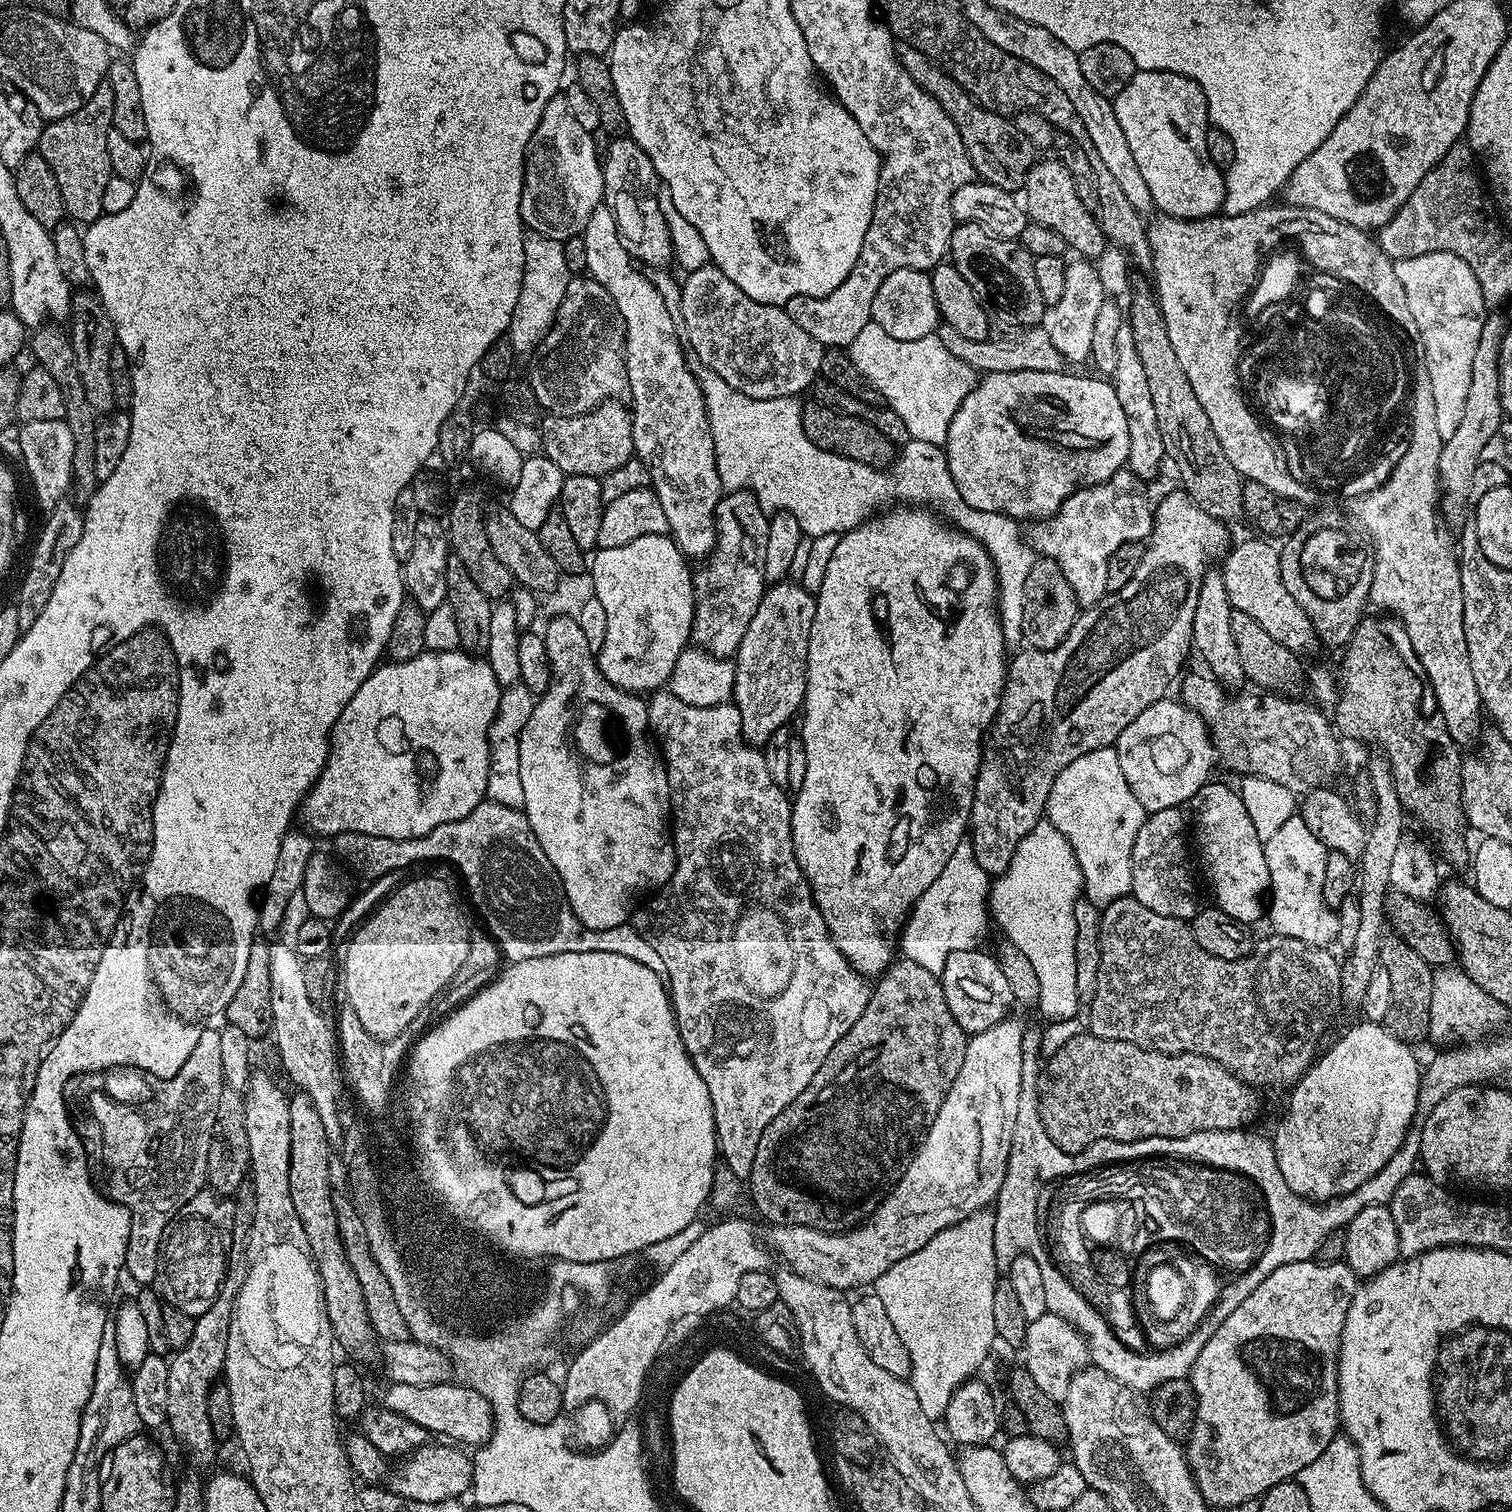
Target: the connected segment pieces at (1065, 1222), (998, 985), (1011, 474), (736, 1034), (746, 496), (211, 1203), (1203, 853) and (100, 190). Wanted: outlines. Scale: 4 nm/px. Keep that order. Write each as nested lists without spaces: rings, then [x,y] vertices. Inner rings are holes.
[[[1061,1183],[1057,1188],[1056,1201],[1053,1202],[1052,1209],[1048,1212],[1048,1234],[1046,1233],[1046,1244],[1051,1255],[1058,1258],[1060,1271],[1086,1298],[1086,1302],[1090,1302],[1090,1306],[1097,1308],[1102,1318],[1106,1318],[1118,1342],[1122,1342],[1122,1346],[1126,1346],[1131,1352],[1144,1352],[1146,1348],[1144,1331],[1136,1323],[1136,1311],[1132,1309],[1131,1291],[1112,1292],[1116,1290],[1110,1290],[1107,1282],[1098,1282],[1100,1274],[1094,1274],[1094,1266],[1086,1266],[1086,1268],[1076,1266],[1076,1210],[1092,1208],[1094,1198],[1076,1198],[1076,1188],[1072,1188],[1072,1184]]]
[[[979,947],[970,950],[958,950],[946,959],[945,968],[939,974],[940,985],[946,994],[946,1006],[950,1006],[950,1014],[954,1014],[954,1022],[962,1026],[965,1034],[975,1034],[990,1030],[1008,1015],[1008,1007],[1014,1001],[1010,982],[1006,982],[1006,974],[1002,974],[999,959]]]
[[[1014,370],[1013,372],[989,372],[977,383],[972,392],[958,406],[958,414],[954,416],[948,431],[946,451],[950,462],[950,474],[954,474],[954,486],[958,486],[958,494],[974,510],[997,512],[1010,516],[1017,522],[1032,520],[1040,522],[1060,511],[1062,502],[1070,498],[1080,488],[1089,488],[1095,484],[1106,482],[1116,472],[1121,471],[1128,463],[1130,454],[1130,426],[1126,426],[1126,413],[1122,410],[1122,402],[1118,402],[1118,394],[1114,390],[1111,379],[1099,375],[1071,376],[1071,371],[1043,372],[1042,370]]]
[[[668,690],[651,693],[646,703],[651,735],[662,753],[664,766],[668,770],[672,795],[670,835],[672,845],[676,848],[676,869],[671,882],[637,907],[630,923],[638,930],[638,934],[642,934],[642,938],[646,938],[646,942],[650,942],[650,946],[654,946],[654,950],[662,958],[663,975],[666,977],[666,987],[670,993],[672,1010],[676,1014],[680,1037],[702,1082],[706,1082],[706,1090],[710,1090],[710,1102],[716,1123],[716,1146],[722,1157],[723,1167],[725,1164],[728,1167],[725,1169],[731,1175],[744,1182],[747,1181],[754,1166],[754,1154],[758,1154],[758,1138],[762,1138],[766,1126],[770,1126],[770,1122],[774,1122],[774,1118],[778,1118],[778,1114],[782,1114],[782,1110],[786,1110],[786,1106],[790,1106],[790,1102],[794,1102],[794,1098],[798,1098],[798,1094],[802,1094],[802,1090],[810,1086],[810,1078],[818,1074],[818,1066],[826,1062],[826,1054],[830,1054],[830,1050],[839,1042],[842,1034],[846,1034],[846,1030],[850,1030],[850,1026],[854,1026],[854,1022],[862,1018],[862,1010],[870,995],[870,984],[865,977],[848,965],[848,959],[832,941],[828,928],[820,928],[820,924],[816,924],[816,913],[819,911],[812,912],[812,902],[810,902],[812,889],[808,887],[808,879],[800,871],[792,849],[792,800],[789,793],[774,782],[770,771],[766,770],[763,751],[745,740],[742,718],[735,703],[690,706],[689,703],[680,702]],[[803,924],[810,930],[804,936],[805,944],[800,944],[796,948],[792,935],[795,934],[796,928],[802,927]]]
[[[747,490],[721,495],[716,507],[716,547],[712,549],[712,555],[707,557],[708,568],[702,569],[701,572],[697,571],[694,576],[696,613],[692,623],[691,639],[693,645],[699,646],[714,657],[735,657],[742,638],[764,597],[766,591],[764,563],[769,519],[769,513],[760,505],[756,495]]]
[[[205,1190],[194,1194],[186,1206],[170,1222],[164,1235],[164,1244],[160,1248],[160,1274],[158,1277],[158,1292],[165,1305],[172,1305],[183,1314],[192,1317],[206,1314],[218,1298],[224,1287],[224,1276],[228,1273],[228,1249],[232,1246],[232,1231],[236,1225],[237,1205],[227,1196],[218,1192]]]
[[[1209,782],[1203,784],[1190,804],[1196,807],[1194,852],[1200,855],[1200,864],[1212,883],[1212,892],[1216,895],[1215,907],[1245,926],[1252,926],[1263,916],[1265,919],[1266,897],[1272,887],[1270,866],[1266,866],[1264,842],[1258,838],[1254,818],[1250,818],[1239,791],[1233,785],[1231,788],[1228,784]]]
[[[105,82],[94,90],[94,94],[90,94],[87,102],[74,110],[74,114],[47,121],[40,135],[38,155],[46,158],[50,170],[54,170],[54,178],[58,178],[65,213],[84,226],[105,215],[102,194],[105,193],[106,182],[113,176],[110,154],[106,150],[106,134],[110,134],[113,118],[114,90],[110,90]]]

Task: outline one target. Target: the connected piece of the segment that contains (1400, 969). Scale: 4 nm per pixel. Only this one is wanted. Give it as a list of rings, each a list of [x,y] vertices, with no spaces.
[[[1392,930],[1385,931],[1381,935],[1378,954],[1380,955],[1379,967],[1384,968],[1390,978],[1394,998],[1394,1002],[1390,1002],[1390,1014],[1386,1021],[1388,1032],[1394,1034],[1394,1038],[1398,1038],[1403,1044],[1417,1046],[1416,1044],[1429,1039],[1433,965],[1427,964],[1422,957],[1414,954],[1414,950],[1410,950],[1404,937],[1396,935]]]

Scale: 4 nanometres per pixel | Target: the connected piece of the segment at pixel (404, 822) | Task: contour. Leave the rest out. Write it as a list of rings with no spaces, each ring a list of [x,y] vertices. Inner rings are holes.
[[[425,650],[421,656],[413,660],[397,660],[384,662],[369,671],[366,682],[358,686],[358,694],[350,698],[346,710],[338,714],[338,722],[334,722],[332,734],[328,742],[328,757],[320,777],[312,784],[312,789],[304,795],[298,809],[299,819],[304,819],[303,827],[317,837],[331,838],[338,834],[353,832],[354,834],[374,834],[378,838],[394,838],[409,840],[430,834],[438,826],[446,822],[454,822],[458,818],[466,818],[474,806],[478,806],[487,797],[486,778],[490,774],[490,750],[488,749],[488,731],[496,717],[502,686],[498,678],[494,678],[494,670],[487,659],[463,650],[455,652],[430,652]]]

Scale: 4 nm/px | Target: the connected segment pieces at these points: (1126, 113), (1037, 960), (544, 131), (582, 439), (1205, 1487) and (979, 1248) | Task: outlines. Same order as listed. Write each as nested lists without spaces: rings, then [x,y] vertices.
[[[1150,70],[1136,71],[1134,78],[1112,100],[1114,114],[1118,114],[1118,126],[1126,134],[1126,143],[1138,162],[1138,174],[1150,189],[1155,209],[1165,216],[1183,220],[1201,220],[1215,216],[1224,206],[1224,172],[1210,162],[1210,150],[1206,150],[1206,134],[1210,127],[1206,94],[1190,78],[1173,72]]]
[[[1041,820],[1035,828],[1030,830],[1011,858],[1010,866],[997,877],[989,890],[988,912],[991,919],[1000,926],[1004,938],[1022,951],[1030,966],[1034,969],[1034,976],[1038,981],[1039,998],[1037,1010],[1048,1020],[1066,1022],[1072,1019],[1082,1008],[1076,986],[1076,920],[1074,906],[1084,891],[1082,870],[1079,868],[1073,848],[1047,820]]]
[[[558,94],[553,100],[546,102],[546,110],[542,110],[542,118],[524,155],[524,185],[520,203],[522,222],[528,232],[537,232],[546,238],[563,242],[583,233],[590,214],[601,207],[603,199],[604,169],[601,157],[594,150],[594,138],[574,119],[567,95]]]
[[[608,398],[596,405],[581,416],[553,416],[545,415],[539,421],[540,447],[543,455],[554,462],[564,472],[565,476],[574,474],[586,474],[587,476],[598,476],[603,478],[610,474],[610,470],[618,470],[622,462],[633,459],[634,438],[632,437],[632,414],[627,407],[620,405],[621,401],[616,398]]]
[[[1319,1259],[1303,1260],[1302,1262],[1290,1262],[1286,1266],[1278,1266],[1270,1278],[1262,1278],[1258,1290],[1214,1330],[1210,1342],[1202,1346],[1202,1354],[1192,1363],[1190,1383],[1196,1395],[1196,1414],[1192,1427],[1186,1437],[1186,1455],[1188,1468],[1196,1480],[1196,1485],[1205,1504],[1216,1508],[1236,1508],[1247,1500],[1255,1501],[1257,1498],[1269,1492],[1274,1486],[1278,1486],[1283,1480],[1299,1477],[1300,1472],[1341,1431],[1340,1399],[1338,1398],[1338,1374],[1336,1373],[1336,1361],[1340,1359],[1340,1339],[1342,1338],[1342,1326],[1346,1322],[1346,1310],[1350,1310],[1350,1302],[1354,1298],[1358,1287],[1358,1277],[1349,1264],[1343,1262],[1321,1262]]]
[[[988,1210],[976,1212],[974,1215],[966,1217],[962,1222],[934,1234],[934,1238],[930,1238],[930,1242],[926,1242],[926,1246],[922,1246],[922,1250],[914,1250],[914,1254],[902,1258],[902,1262],[894,1262],[894,1266],[890,1266],[890,1270],[886,1270],[886,1274],[882,1274],[882,1278],[878,1278],[874,1285],[874,1295],[882,1298],[882,1306],[886,1306],[886,1318],[890,1318],[894,1330],[898,1330],[898,1338],[902,1338],[902,1346],[906,1346],[906,1354],[910,1356],[910,1366],[912,1367],[910,1383],[914,1394],[918,1394],[918,1403],[922,1405],[922,1414],[926,1414],[926,1418],[930,1418],[934,1422],[943,1421],[946,1406],[950,1406],[952,1395],[965,1382],[973,1379],[979,1373],[976,1371],[983,1366],[984,1359],[987,1358],[988,1351],[992,1348],[992,1343],[995,1345],[998,1340],[994,1330],[994,1290],[998,1283],[998,1275],[996,1276],[998,1265],[994,1248],[994,1222],[993,1213]]]

